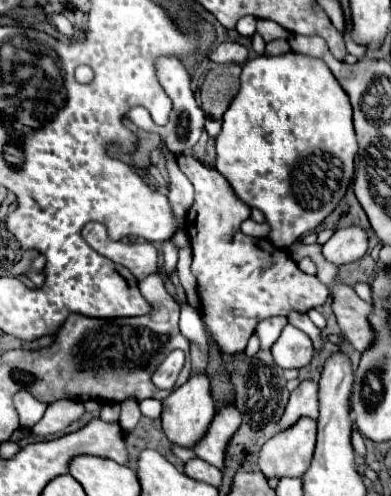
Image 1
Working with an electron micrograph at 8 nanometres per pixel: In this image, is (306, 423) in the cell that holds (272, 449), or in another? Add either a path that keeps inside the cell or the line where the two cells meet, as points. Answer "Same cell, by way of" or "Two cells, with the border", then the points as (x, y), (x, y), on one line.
Same cell, by way of (291, 442)

